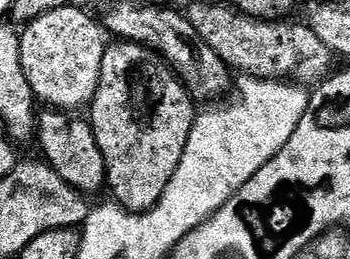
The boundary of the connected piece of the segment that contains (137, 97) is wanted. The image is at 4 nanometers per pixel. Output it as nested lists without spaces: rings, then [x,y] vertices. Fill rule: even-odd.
[[[129,42],[107,47],[98,89],[88,109],[88,123],[96,134],[100,154],[104,154],[108,192],[123,208],[147,212],[160,202],[180,158],[184,158],[195,115],[196,102],[153,48]]]

